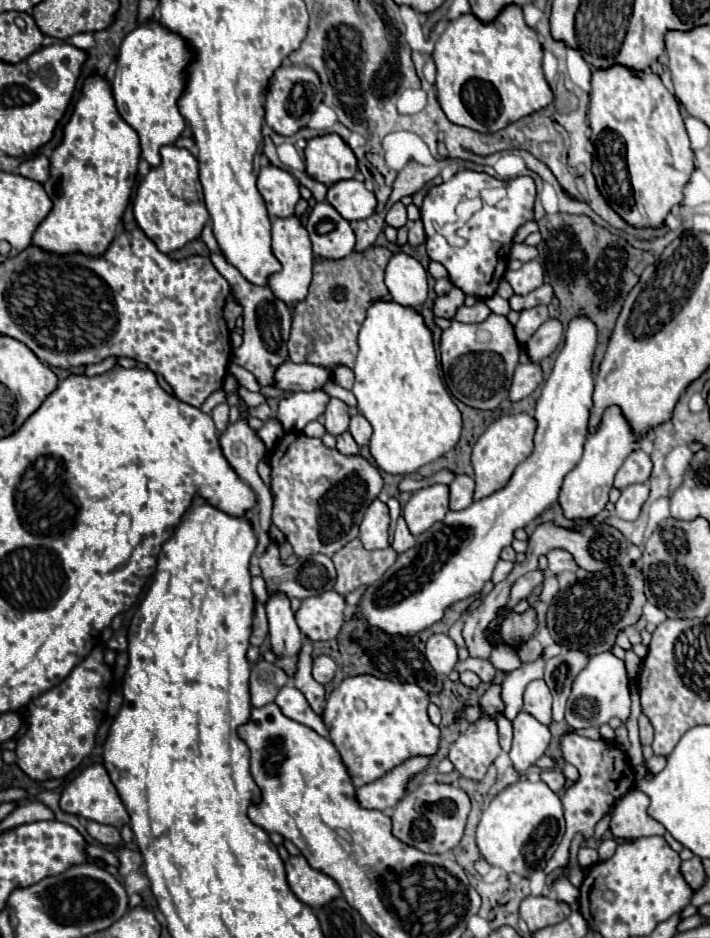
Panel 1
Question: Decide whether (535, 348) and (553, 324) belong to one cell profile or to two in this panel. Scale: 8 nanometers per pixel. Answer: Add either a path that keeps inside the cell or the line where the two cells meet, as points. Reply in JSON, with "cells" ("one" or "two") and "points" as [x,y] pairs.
{"cells":"one","points":[[548,343]]}

